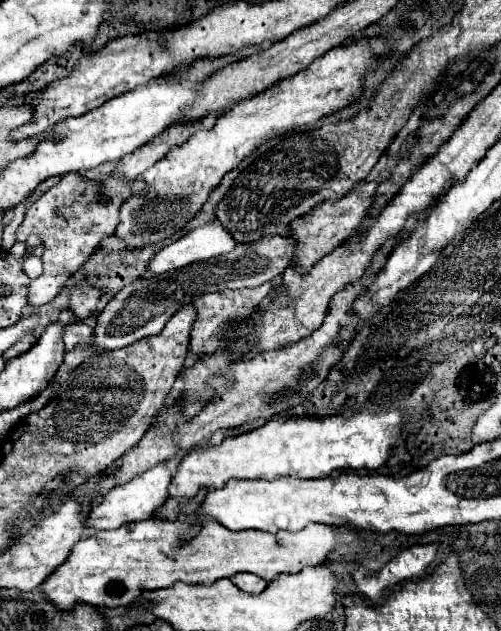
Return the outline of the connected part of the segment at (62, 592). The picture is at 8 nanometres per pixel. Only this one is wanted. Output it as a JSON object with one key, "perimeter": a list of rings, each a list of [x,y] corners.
{"perimeter":[[[137,521],[115,531],[101,531],[73,545],[67,561],[43,581],[43,595],[59,609],[71,609],[75,601],[93,607],[131,605],[143,589],[163,589],[177,581],[187,585],[211,585],[217,579],[233,577],[235,573],[253,573],[265,581],[281,573],[299,573],[303,567],[321,565],[329,551],[343,543],[359,543],[351,531],[311,523],[297,533],[265,533],[265,531],[229,531],[217,521],[203,521],[199,537],[179,541],[179,533],[187,529],[187,521]]]}

